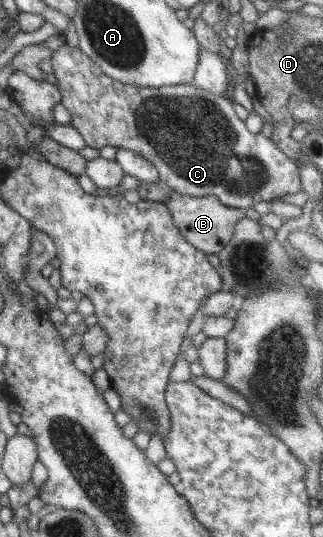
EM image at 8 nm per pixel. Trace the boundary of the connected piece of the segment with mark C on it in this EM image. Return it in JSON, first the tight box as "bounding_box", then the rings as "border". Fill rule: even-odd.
{"bounding_box":[50,43,299,210],"border":[[[65,43],[53,50],[50,63],[55,87],[60,93],[58,105],[71,114],[69,125],[79,132],[81,140],[95,150],[114,146],[138,154],[155,167],[159,181],[177,194],[215,197],[223,206],[245,210],[256,202],[269,202],[299,192],[296,161],[284,155],[270,138],[249,132],[243,120],[235,115],[226,96],[210,94],[191,84],[160,88],[126,86],[103,74],[89,57]]]}

